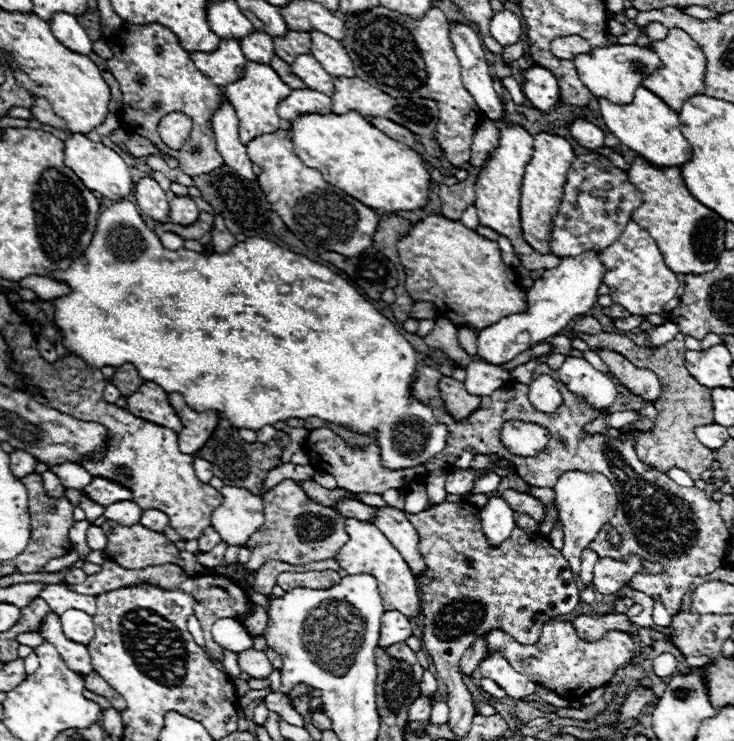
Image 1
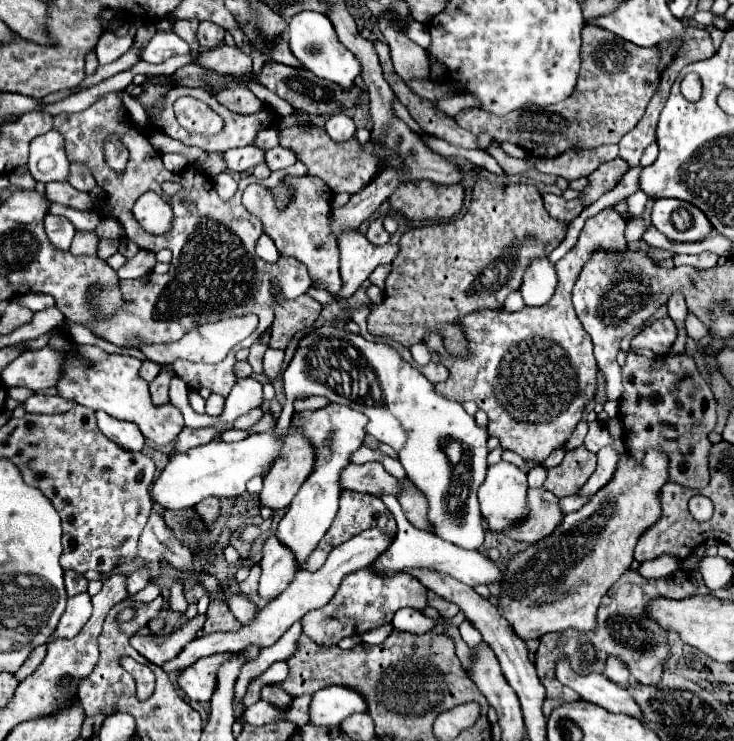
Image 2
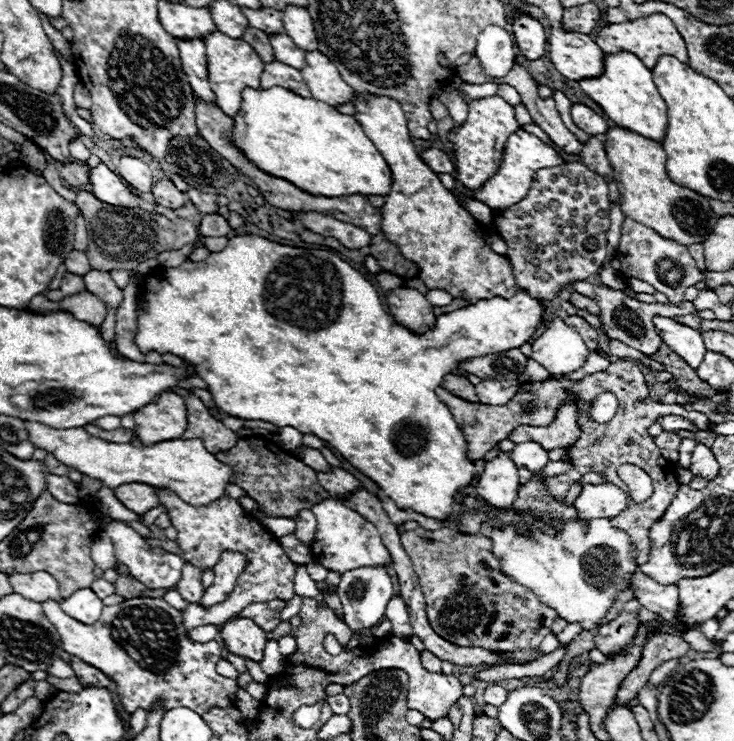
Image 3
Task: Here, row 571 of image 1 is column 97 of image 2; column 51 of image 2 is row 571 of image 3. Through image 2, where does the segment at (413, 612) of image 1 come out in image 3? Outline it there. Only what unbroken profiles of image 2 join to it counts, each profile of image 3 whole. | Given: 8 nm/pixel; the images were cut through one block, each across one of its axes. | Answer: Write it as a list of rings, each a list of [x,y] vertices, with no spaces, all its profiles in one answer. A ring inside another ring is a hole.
[[[328,498],[322,504],[316,504],[312,508],[316,520],[318,520],[318,530],[316,530],[316,538],[310,544],[314,560],[318,564],[322,564],[328,570],[336,570],[336,572],[346,572],[352,568],[360,568],[360,566],[386,566],[390,562],[390,554],[386,550],[386,546],[382,544],[382,538],[376,530],[374,524],[370,524],[366,518],[362,518],[358,512],[346,508],[342,502]]]

